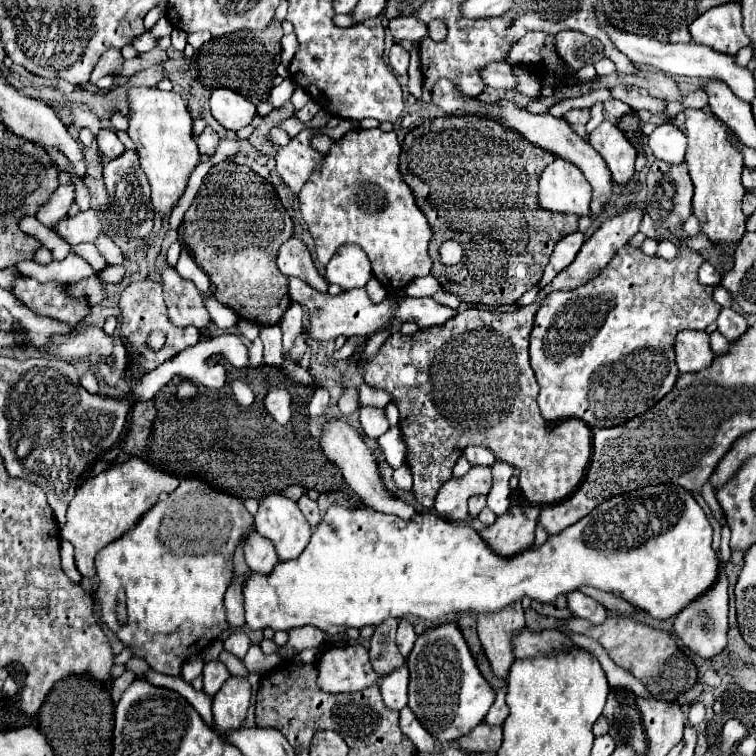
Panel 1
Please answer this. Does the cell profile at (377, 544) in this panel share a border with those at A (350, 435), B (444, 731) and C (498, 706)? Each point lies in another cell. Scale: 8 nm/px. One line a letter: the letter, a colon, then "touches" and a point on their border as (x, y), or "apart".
A: touches (387, 513)
B: touches (445, 623)
C: apart

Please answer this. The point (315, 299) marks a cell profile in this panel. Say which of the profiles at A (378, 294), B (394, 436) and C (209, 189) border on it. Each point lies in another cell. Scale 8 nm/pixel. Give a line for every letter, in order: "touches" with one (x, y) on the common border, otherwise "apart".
A: touches (370, 298)
B: apart
C: touches (287, 289)

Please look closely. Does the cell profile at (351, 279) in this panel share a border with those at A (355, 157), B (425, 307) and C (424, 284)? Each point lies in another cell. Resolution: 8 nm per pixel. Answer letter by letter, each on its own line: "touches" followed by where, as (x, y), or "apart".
A: touches (361, 248)
B: apart
C: apart

